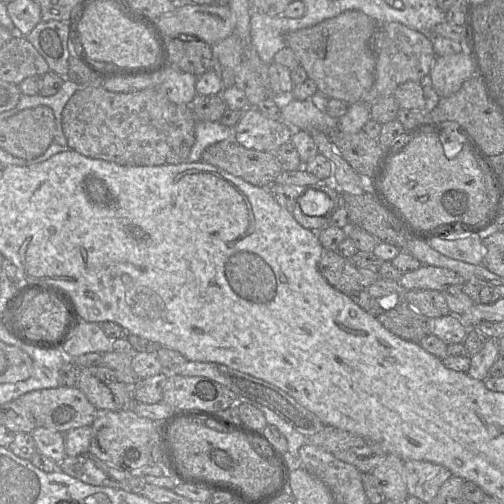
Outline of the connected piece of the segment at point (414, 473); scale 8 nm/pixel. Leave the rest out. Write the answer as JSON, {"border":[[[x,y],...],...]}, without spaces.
{"border":[[[424,460],[404,461],[405,481],[410,496],[430,503],[442,484],[453,474],[443,465]]]}

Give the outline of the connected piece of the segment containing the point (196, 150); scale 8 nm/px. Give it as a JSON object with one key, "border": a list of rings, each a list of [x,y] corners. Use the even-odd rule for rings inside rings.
{"border":[[[197,121],[194,129],[195,142],[187,158],[187,163],[201,162],[203,151],[212,144],[234,140],[234,128],[220,122]]]}

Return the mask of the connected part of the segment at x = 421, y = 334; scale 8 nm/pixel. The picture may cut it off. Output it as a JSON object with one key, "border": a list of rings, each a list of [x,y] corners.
{"border":[[[406,294],[402,303],[398,303],[393,309],[377,315],[377,319],[390,332],[410,342],[420,343],[430,335],[430,318],[413,309],[406,301]]]}

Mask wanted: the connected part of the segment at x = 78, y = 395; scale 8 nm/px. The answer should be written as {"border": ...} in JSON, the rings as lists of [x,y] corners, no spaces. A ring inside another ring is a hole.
{"border":[[[77,386],[34,390],[13,401],[17,401],[32,415],[36,427],[61,433],[91,426],[99,414]]]}

